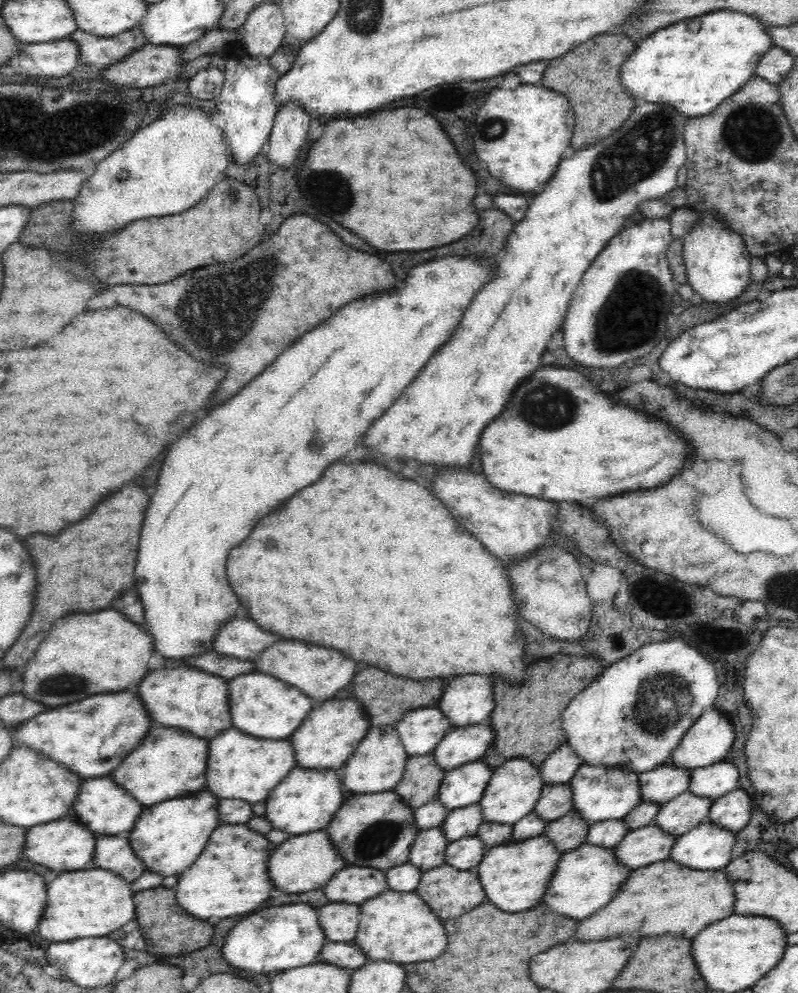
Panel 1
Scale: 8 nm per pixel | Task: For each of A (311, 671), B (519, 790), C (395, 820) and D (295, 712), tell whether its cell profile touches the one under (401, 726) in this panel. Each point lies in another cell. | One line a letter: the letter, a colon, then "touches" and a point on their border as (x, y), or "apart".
A: apart
B: apart
C: apart
D: apart

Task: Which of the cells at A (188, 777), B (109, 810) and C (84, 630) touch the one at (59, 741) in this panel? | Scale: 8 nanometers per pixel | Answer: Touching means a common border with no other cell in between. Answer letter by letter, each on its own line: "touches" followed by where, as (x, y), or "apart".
A: touches (132, 749)
B: touches (94, 776)
C: touches (89, 696)

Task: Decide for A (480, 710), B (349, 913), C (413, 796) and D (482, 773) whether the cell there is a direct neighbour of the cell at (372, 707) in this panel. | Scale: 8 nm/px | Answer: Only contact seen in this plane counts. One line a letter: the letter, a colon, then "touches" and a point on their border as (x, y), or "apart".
A: touches (440, 694)
B: apart
C: apart
D: apart

